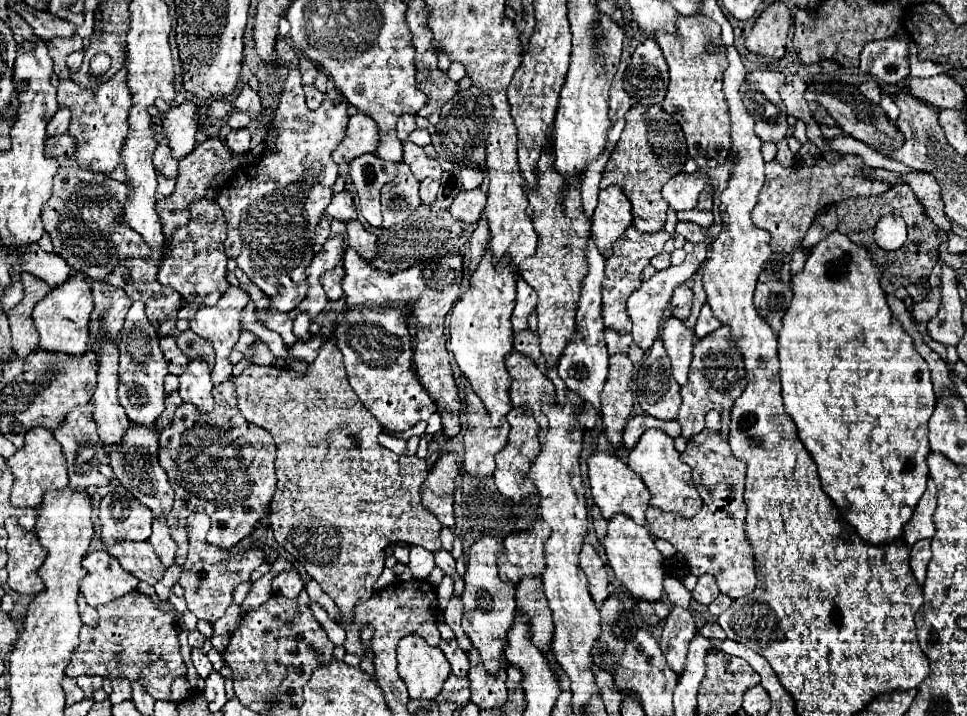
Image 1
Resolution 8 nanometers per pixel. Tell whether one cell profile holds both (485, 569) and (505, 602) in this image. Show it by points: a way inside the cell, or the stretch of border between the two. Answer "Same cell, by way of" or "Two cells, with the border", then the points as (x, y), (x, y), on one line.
Same cell, by way of (492, 586)

